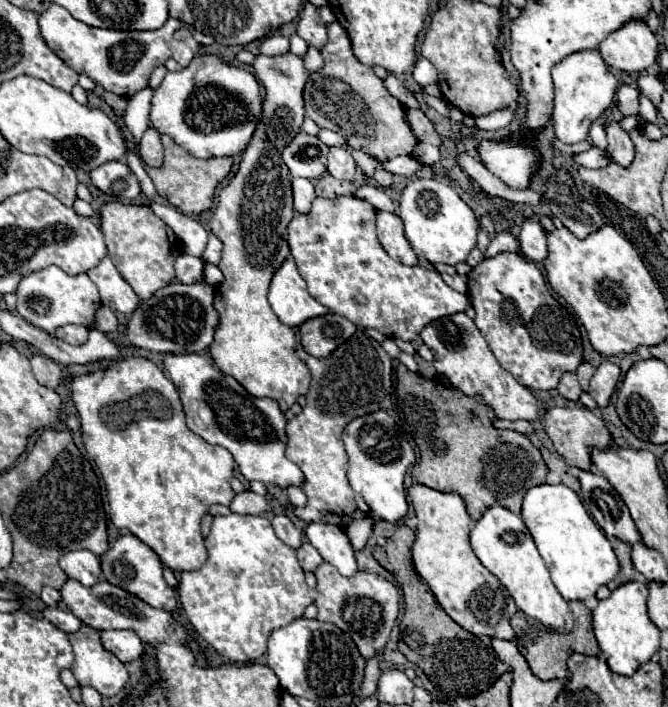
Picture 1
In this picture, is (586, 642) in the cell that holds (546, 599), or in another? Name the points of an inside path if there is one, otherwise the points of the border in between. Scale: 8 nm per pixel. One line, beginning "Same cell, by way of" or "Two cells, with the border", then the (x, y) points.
Two cells, with the border (519, 610), (524, 615), (537, 619), (548, 629), (553, 629), (561, 634), (568, 634), (573, 631), (575, 625), (575, 619), (570, 611), (569, 602)

